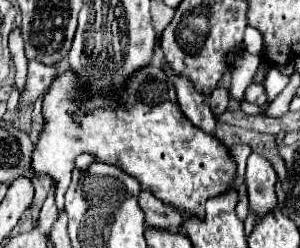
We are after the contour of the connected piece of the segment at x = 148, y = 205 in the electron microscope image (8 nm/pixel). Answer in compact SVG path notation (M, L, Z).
M141 191L139 193L139 207L143 209L145 221L147 221L149 227L175 231L175 229L179 229L179 225L183 221L181 213L173 205L163 205L163 201L159 201L149 191Z

